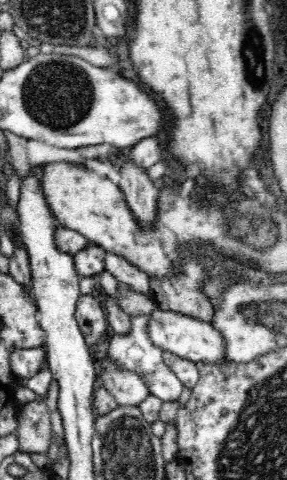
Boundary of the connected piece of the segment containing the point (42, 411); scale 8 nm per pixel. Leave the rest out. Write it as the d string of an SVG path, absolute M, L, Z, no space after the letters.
M43 400L23 404L16 430L19 451L22 453L47 454L53 449L55 433L51 428L51 413Z

